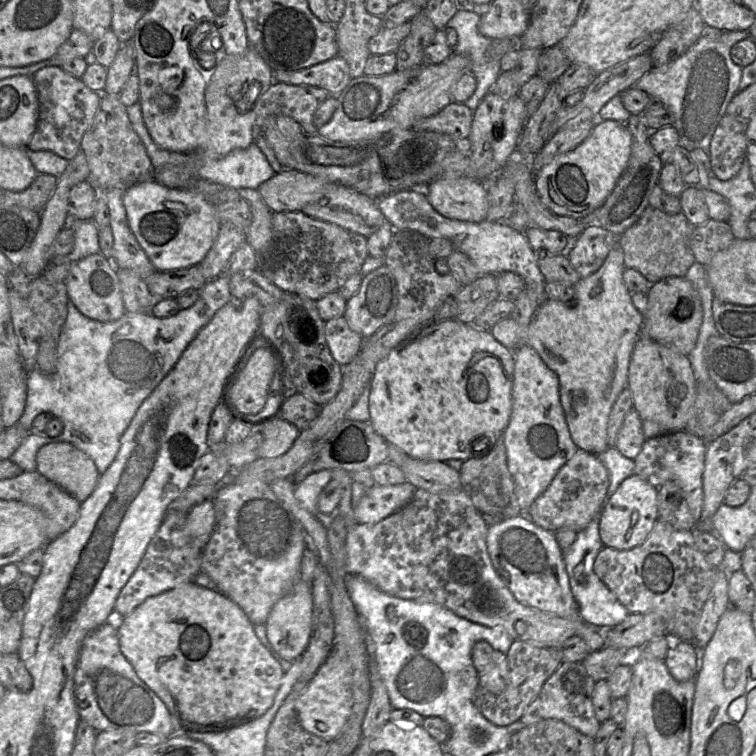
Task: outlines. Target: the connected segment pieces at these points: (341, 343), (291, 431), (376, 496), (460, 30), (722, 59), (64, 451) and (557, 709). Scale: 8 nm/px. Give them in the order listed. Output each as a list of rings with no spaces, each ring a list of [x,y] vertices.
[[[343,316],[325,322],[325,337],[333,359],[345,366],[357,355],[362,337],[350,329]]]
[[[283,418],[274,420],[263,429],[263,441],[258,457],[274,458],[285,453],[299,436],[299,429]]]
[[[408,481],[392,486],[375,485],[365,490],[353,508],[355,523],[375,523],[388,517],[407,505],[415,490],[416,487]]]
[[[458,10],[446,27],[452,27],[458,34],[454,53],[470,59],[470,73],[477,80],[473,95],[464,104],[475,111],[482,99],[492,91],[500,73],[500,61],[490,57],[492,40],[479,32],[481,16],[472,11]]]
[[[707,28],[704,34],[683,55],[664,66],[652,68],[650,72],[638,80],[634,87],[648,93],[653,100],[662,103],[672,117],[672,126],[679,136],[679,146],[689,152],[700,148],[710,155],[710,142],[721,118],[732,98],[739,92],[742,78],[742,67],[735,64],[731,58],[731,49],[737,42],[749,38],[748,31],[727,31],[716,28]]]
[[[69,442],[42,446],[36,456],[37,472],[84,502],[94,491],[100,474],[93,460]]]
[[[562,662],[546,680],[536,698],[526,708],[520,718],[525,726],[545,719],[561,720],[582,734],[594,738],[601,723],[595,715],[592,695],[596,682],[588,674],[582,662]]]

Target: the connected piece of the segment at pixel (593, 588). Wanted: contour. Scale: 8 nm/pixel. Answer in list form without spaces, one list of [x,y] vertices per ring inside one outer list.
[[[596,517],[577,533],[574,543],[563,552],[563,556],[571,591],[582,619],[598,627],[613,627],[621,623],[630,613],[594,572],[595,559],[603,547],[599,533],[599,518]]]

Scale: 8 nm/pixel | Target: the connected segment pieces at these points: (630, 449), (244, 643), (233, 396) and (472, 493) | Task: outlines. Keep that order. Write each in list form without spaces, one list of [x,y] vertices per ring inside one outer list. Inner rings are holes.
[[[633,408],[625,416],[616,439],[616,449],[625,457],[634,460],[646,441],[639,413]]]
[[[194,581],[183,583],[161,594],[150,597],[132,613],[125,617],[120,617],[118,639],[121,652],[130,662],[137,676],[164,702],[180,733],[227,730],[261,717],[273,705],[285,675],[280,663],[257,637],[254,625],[250,622],[244,611],[217,589],[201,587]]]
[[[258,349],[230,389],[228,393],[230,404],[243,414],[257,414],[268,399],[274,373],[271,353],[266,349]]]
[[[503,436],[497,439],[492,449],[484,456],[475,456],[463,461],[459,474],[461,489],[470,497],[475,508],[488,524],[522,514],[514,494],[514,481],[506,464]]]

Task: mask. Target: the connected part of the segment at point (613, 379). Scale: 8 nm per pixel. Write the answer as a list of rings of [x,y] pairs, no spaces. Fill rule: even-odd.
[[[616,241],[602,266],[590,276],[581,278],[573,286],[575,291],[573,301],[563,303],[547,298],[528,325],[520,326],[508,317],[497,322],[490,330],[494,339],[511,351],[523,345],[531,346],[545,364],[558,375],[560,401],[570,435],[579,450],[594,455],[610,447],[608,441],[610,413],[619,394],[627,386],[631,355],[644,322],[644,315],[634,306],[632,293],[623,281],[625,268],[624,253]]]

